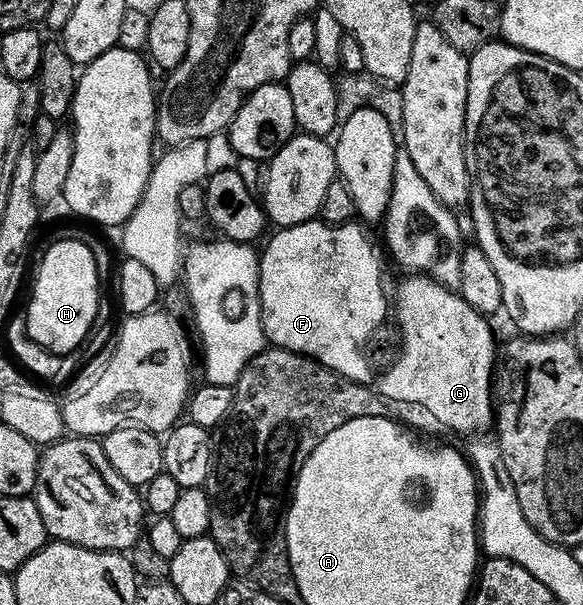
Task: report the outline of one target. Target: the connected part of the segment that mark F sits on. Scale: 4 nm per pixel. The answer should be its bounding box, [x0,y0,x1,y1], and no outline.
[259,218,389,385]

